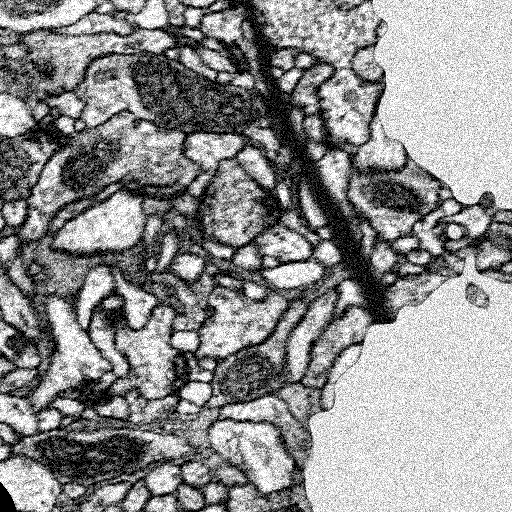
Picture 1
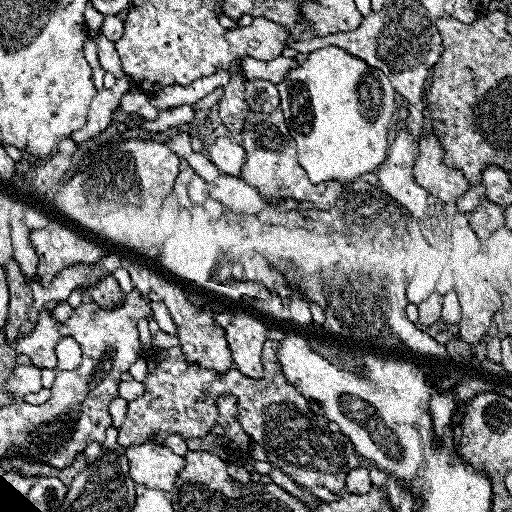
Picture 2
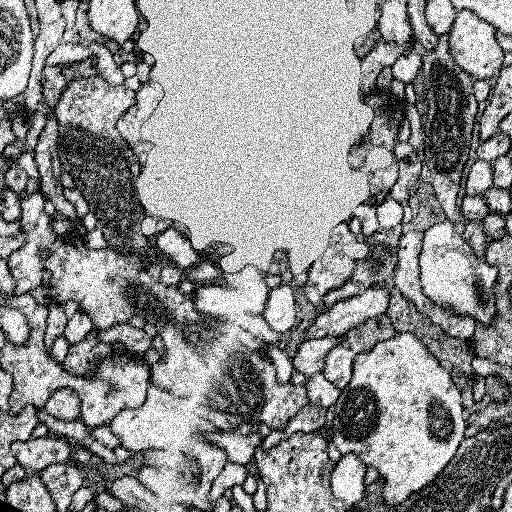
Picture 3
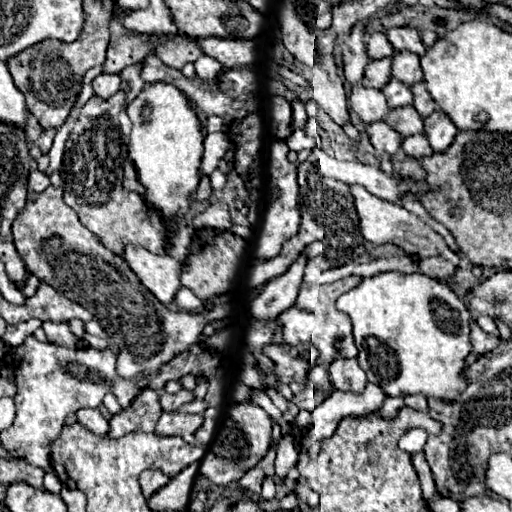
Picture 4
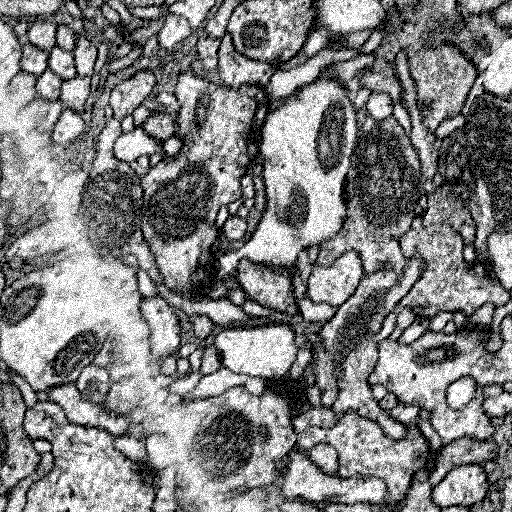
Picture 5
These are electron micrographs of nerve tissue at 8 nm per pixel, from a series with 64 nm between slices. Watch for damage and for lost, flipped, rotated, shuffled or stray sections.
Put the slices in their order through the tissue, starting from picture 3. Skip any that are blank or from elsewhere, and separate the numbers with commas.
3, 1, 4, 5, 2

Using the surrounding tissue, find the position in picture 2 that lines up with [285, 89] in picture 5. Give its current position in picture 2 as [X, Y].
[432, 409]

